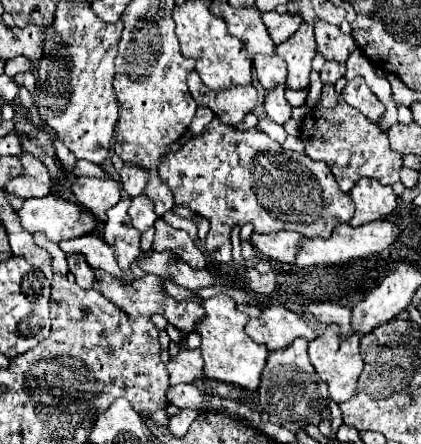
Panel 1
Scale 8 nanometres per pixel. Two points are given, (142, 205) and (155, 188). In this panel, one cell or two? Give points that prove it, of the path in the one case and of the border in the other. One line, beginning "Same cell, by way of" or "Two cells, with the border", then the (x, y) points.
Two cells, with the border (144, 193), (147, 196), (149, 196), (151, 200), (153, 200), (155, 214), (157, 214), (158, 217)

